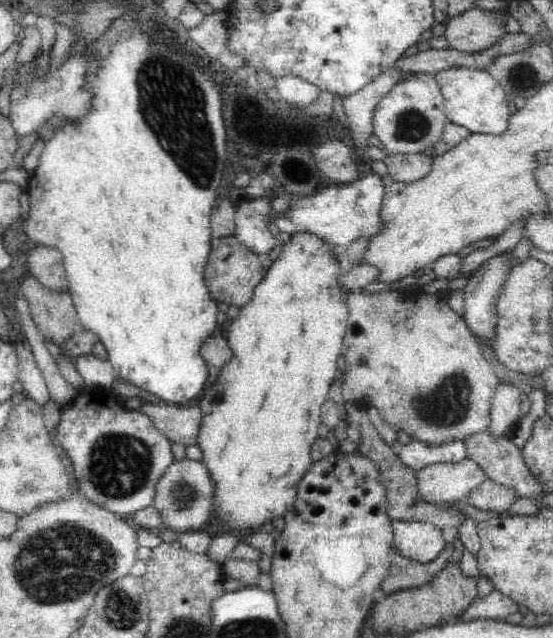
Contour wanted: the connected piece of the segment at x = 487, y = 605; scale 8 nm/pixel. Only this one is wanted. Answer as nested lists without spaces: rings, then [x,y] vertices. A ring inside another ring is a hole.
[[[494,589],[485,598],[474,600],[460,617],[456,617],[456,621],[480,618],[500,621],[500,619],[518,612],[518,606],[513,599]]]

